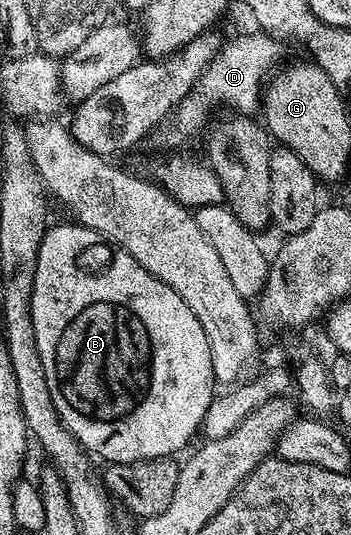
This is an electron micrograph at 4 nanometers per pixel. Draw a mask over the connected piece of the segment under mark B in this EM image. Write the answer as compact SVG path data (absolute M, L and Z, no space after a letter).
M70 224L71 226L52 225L47 235L41 240L37 252L37 268L31 293L31 319L33 320L33 336L37 344L37 352L41 356L41 368L45 372L45 380L49 384L49 396L66 424L67 431L76 438L83 449L96 459L104 458L104 463L136 462L150 458L170 458L178 455L178 450L190 440L194 434L200 433L203 417L209 408L211 399L217 393L217 383L213 372L213 356L209 352L209 340L205 336L205 328L201 328L201 320L193 316L193 308L169 288L157 276L153 276L129 252L107 241L87 226Z

